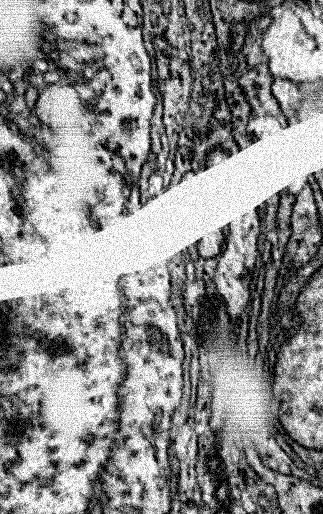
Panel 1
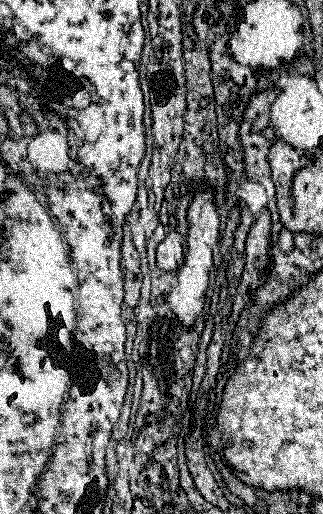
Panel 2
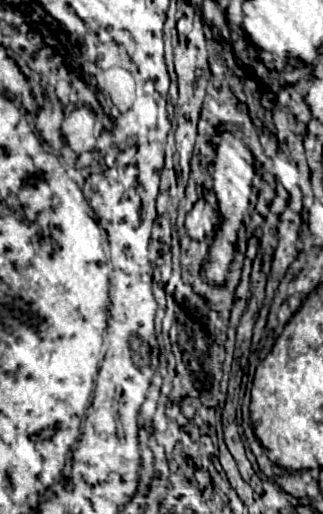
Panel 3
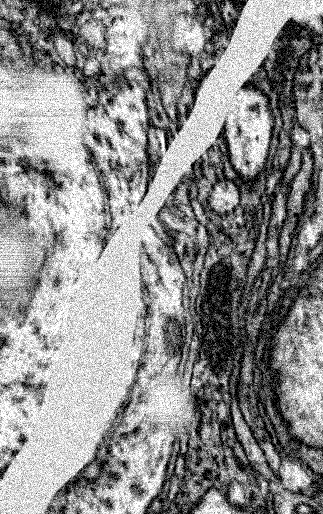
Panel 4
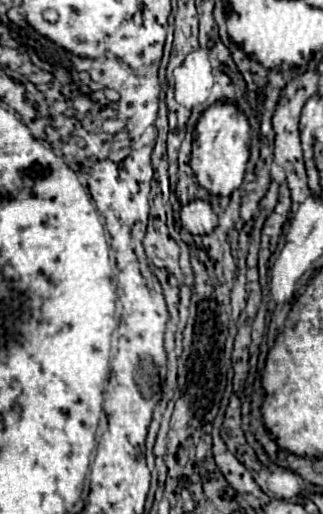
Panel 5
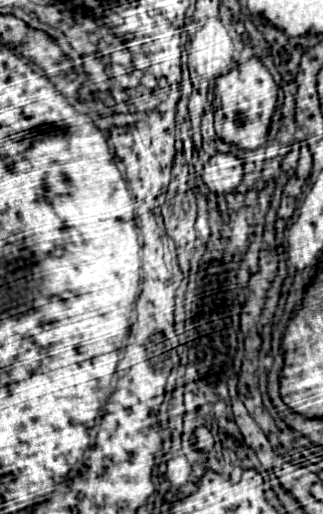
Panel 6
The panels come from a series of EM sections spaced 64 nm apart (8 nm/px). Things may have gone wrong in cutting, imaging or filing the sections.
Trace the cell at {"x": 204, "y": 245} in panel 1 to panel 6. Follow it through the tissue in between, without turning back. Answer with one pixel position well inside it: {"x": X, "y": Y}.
{"x": 222, "y": 173}

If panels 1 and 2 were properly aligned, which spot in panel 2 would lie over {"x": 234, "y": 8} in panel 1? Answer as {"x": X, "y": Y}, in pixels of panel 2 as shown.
{"x": 237, "y": 66}

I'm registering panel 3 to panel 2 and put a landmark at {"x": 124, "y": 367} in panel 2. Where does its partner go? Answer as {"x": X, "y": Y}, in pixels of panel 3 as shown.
{"x": 152, "y": 340}

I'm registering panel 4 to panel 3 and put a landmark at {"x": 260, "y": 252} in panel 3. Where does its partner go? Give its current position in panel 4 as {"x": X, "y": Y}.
{"x": 275, "y": 219}

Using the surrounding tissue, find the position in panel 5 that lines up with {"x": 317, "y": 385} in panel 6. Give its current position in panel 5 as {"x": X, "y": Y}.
{"x": 304, "y": 416}

